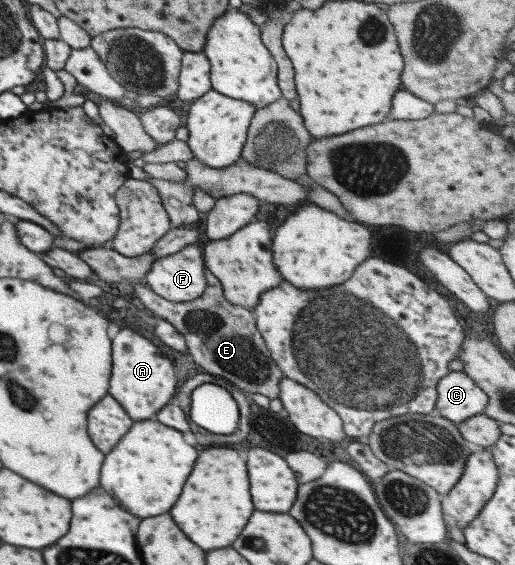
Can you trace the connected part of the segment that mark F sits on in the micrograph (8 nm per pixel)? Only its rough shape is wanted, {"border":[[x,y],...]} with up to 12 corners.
{"border":[[185,245],[158,257],[146,285],[174,303],[192,301],[206,285],[202,250]]}

